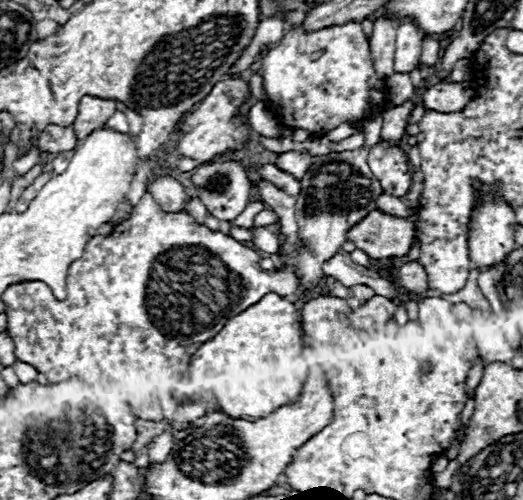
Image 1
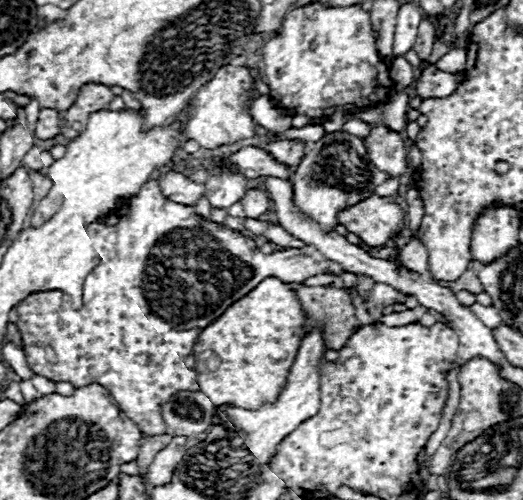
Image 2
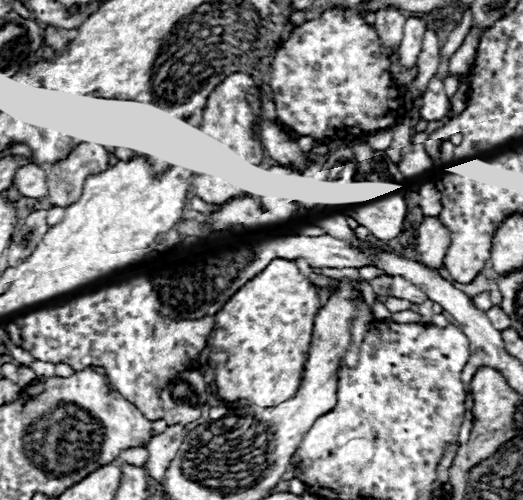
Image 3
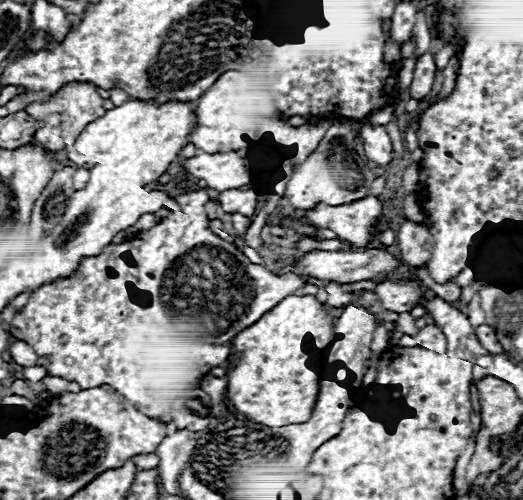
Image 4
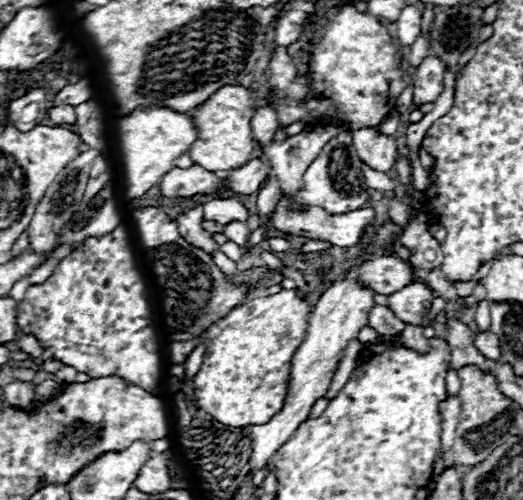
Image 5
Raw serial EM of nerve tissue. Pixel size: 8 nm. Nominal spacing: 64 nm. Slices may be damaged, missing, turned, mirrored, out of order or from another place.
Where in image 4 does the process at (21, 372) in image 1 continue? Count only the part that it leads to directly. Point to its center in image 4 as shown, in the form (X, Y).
(55, 386)

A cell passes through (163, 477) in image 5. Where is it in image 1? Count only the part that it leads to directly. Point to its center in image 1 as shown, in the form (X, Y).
(128, 479)

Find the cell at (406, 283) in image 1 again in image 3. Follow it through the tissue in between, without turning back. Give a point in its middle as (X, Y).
(434, 240)

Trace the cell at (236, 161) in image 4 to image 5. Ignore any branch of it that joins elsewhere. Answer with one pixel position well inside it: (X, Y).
(179, 182)

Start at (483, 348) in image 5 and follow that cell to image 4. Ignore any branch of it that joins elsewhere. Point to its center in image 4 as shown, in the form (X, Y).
(488, 338)

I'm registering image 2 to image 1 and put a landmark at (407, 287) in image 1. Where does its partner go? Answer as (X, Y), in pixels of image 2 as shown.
(407, 273)

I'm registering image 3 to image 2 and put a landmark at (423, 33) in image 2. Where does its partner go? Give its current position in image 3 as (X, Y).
(429, 51)

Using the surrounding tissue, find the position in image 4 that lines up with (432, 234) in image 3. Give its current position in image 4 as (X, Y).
(413, 243)

